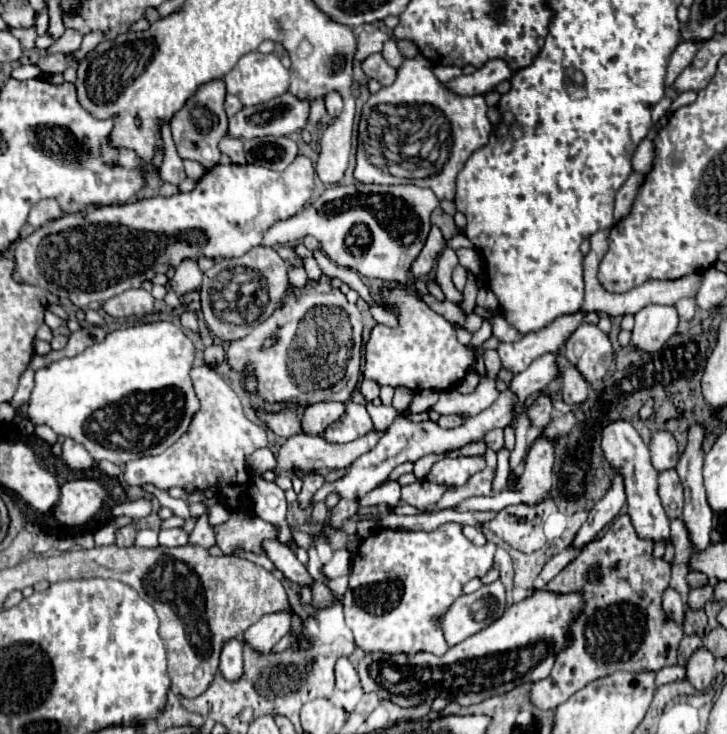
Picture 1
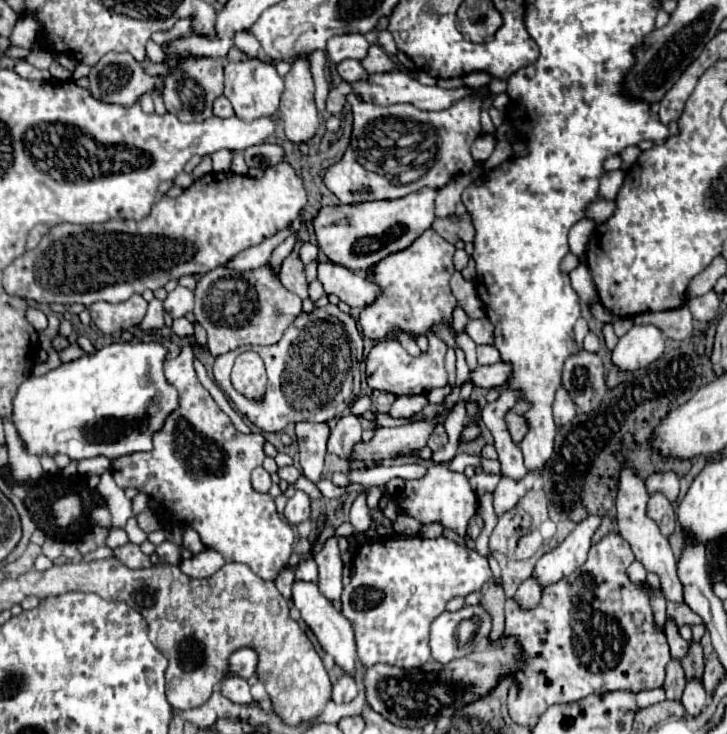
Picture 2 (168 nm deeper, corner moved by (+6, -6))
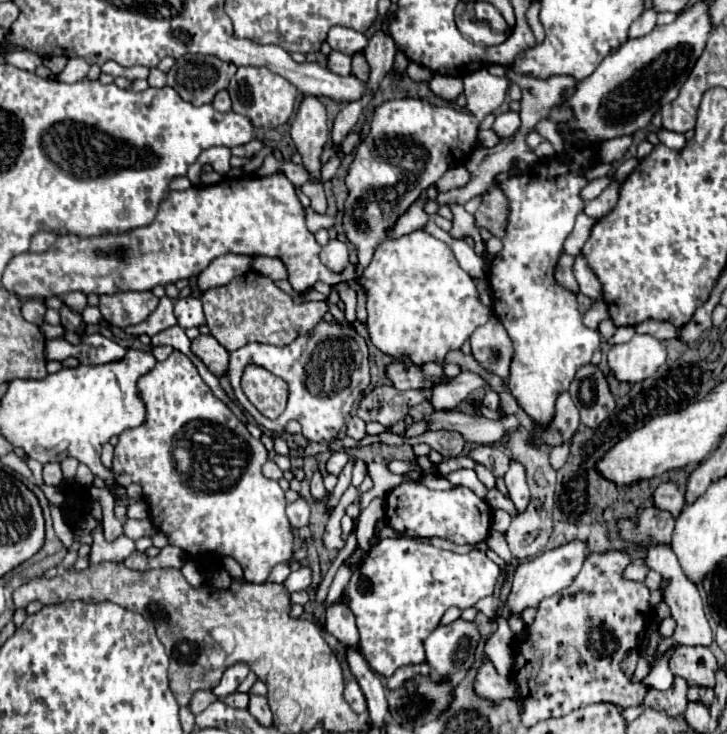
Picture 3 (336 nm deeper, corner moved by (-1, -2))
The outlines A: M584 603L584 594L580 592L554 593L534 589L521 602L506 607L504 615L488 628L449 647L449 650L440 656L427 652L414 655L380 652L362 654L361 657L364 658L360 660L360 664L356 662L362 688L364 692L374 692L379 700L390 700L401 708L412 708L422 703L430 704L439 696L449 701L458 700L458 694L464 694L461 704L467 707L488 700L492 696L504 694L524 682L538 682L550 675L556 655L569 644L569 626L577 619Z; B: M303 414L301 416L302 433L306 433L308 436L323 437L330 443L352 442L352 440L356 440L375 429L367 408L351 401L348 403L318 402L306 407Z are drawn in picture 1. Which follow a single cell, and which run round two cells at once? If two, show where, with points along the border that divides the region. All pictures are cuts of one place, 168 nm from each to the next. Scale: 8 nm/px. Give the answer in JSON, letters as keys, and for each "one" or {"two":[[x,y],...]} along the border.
{"A":"one","B":{"two":[[345,403],[343,413],[322,434],[323,436]]}}

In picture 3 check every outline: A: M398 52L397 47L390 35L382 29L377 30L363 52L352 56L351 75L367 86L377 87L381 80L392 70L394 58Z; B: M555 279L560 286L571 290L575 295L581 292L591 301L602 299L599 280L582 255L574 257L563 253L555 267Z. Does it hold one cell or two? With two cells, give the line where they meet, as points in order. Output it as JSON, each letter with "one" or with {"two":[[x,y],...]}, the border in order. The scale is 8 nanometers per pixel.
{"A":{"two":[[363,52],[369,67],[367,83]]},"B":{"two":[[575,257],[571,269],[580,291]]}}

